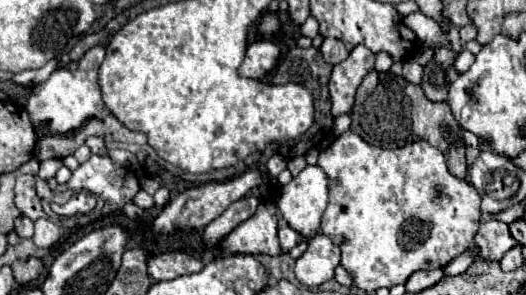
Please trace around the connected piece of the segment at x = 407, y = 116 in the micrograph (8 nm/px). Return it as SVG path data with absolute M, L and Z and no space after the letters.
M370 70L362 80L356 92L356 104L352 110L358 116L358 124L362 130L354 130L366 142L382 146L382 148L398 148L412 140L426 140L434 148L438 148L448 162L448 168L454 176L466 176L466 144L462 140L462 128L454 120L448 102L432 102L426 98L420 86L408 84L404 78L394 76L390 72Z

